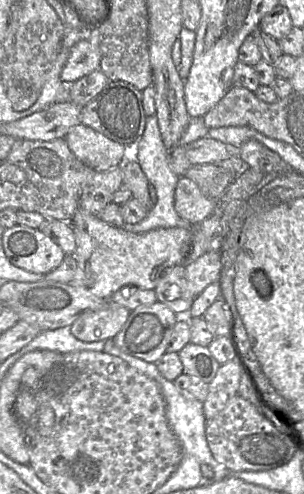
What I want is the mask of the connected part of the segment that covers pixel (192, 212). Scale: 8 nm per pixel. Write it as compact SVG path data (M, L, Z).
M179 176L174 208L180 218L192 226L198 226L217 210L218 201L205 195L194 181Z

